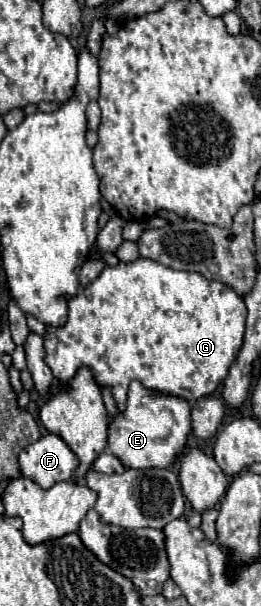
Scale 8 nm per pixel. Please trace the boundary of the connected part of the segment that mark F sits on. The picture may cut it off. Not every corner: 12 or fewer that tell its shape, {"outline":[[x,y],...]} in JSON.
{"outline":[[58,435],[20,455],[22,477],[42,489],[70,481],[76,455]]}

